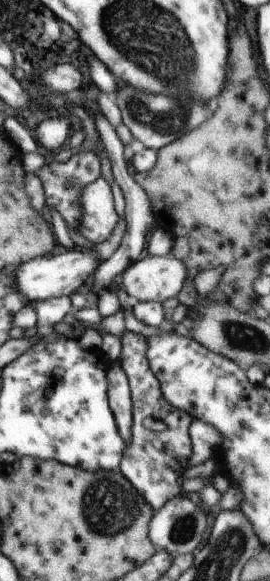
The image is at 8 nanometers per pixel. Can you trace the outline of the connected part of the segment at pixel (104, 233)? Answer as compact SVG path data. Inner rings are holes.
M102 175L82 188L80 204L82 218L77 231L92 244L110 238L120 217L114 209L114 196L110 185Z

